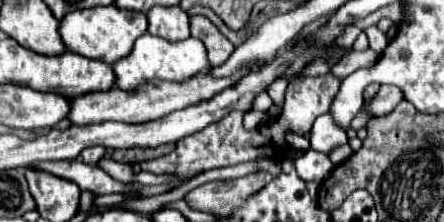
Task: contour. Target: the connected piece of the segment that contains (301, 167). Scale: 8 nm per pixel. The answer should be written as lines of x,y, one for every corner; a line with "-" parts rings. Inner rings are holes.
307,150
303,156
295,160
295,170
299,178
305,182
321,182
325,180
325,176
329,176
329,172
333,170
333,164
325,154

